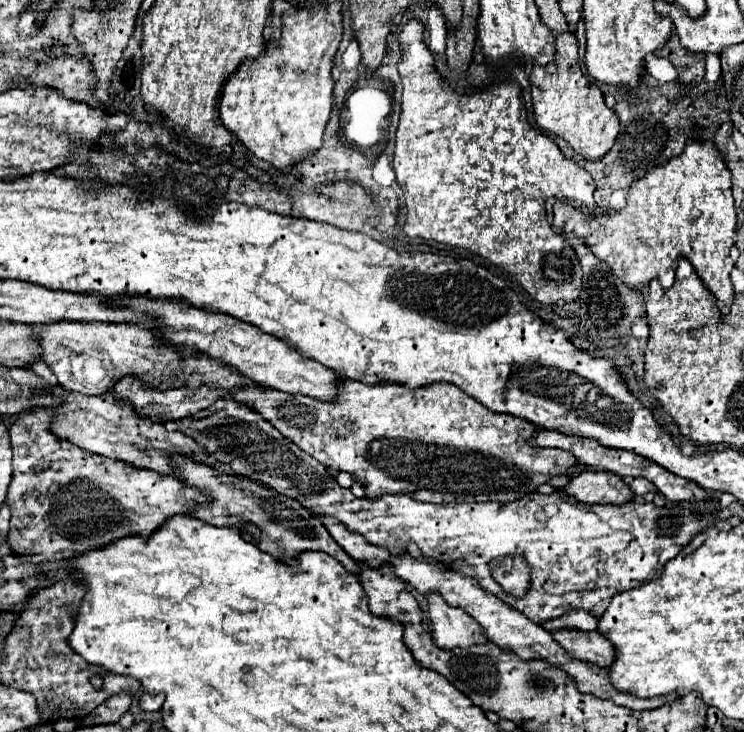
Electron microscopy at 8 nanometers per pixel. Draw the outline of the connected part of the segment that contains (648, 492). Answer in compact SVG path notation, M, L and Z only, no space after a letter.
M635 478L635 480L631 482L631 490L635 492L635 496L645 498L645 502L653 502L653 498L655 498L655 494L657 494L655 484L651 484L651 482L645 480L645 478Z

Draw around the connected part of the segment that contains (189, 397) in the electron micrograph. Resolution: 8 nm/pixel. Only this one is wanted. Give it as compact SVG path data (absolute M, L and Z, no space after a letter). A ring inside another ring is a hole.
M125 376L123 380L119 380L115 384L113 392L115 392L115 396L119 396L119 400L127 400L133 408L139 408L139 412L143 410L143 416L151 416L151 420L159 420L159 422L169 422L169 420L193 416L193 414L209 408L217 398L221 398L225 394L225 390L211 390L207 386L197 388L197 390L191 390L191 388L177 388L177 390L165 390L165 392L149 390L135 376Z

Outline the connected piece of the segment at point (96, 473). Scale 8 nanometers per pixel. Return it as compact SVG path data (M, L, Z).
M37 408L23 412L9 426L13 444L13 480L11 492L7 494L7 504L11 508L11 528L9 544L19 554L17 560L41 562L55 552L75 552L83 554L95 548L103 548L123 536L151 536L157 532L167 518L175 514L191 514L197 504L209 502L205 494L197 488L185 486L177 478L163 476L151 470L135 468L119 460L109 460L99 454L87 452L69 440L59 440L51 432L51 408Z

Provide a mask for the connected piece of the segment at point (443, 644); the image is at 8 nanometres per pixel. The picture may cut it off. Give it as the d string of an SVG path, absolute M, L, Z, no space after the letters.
M435 592L427 596L429 618L433 624L433 640L443 650L467 648L473 644L485 644L487 636L483 628L459 608L451 608Z

